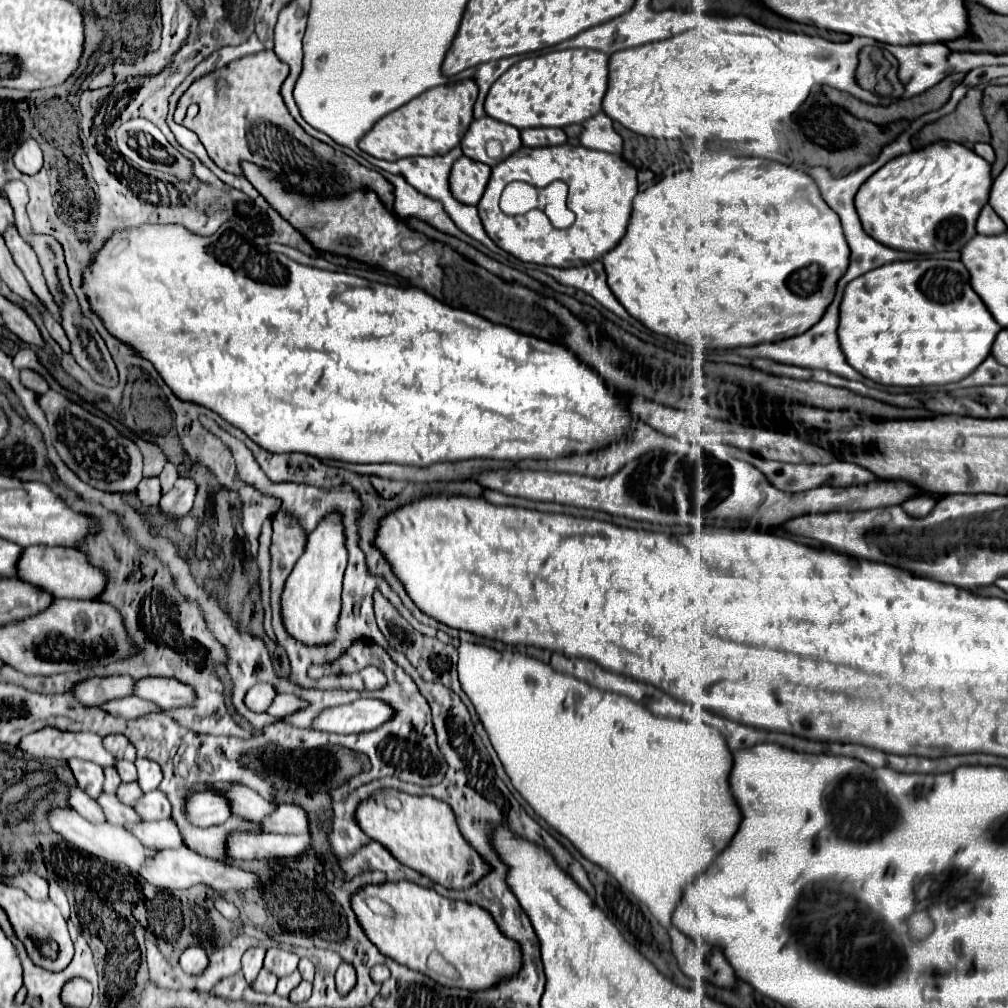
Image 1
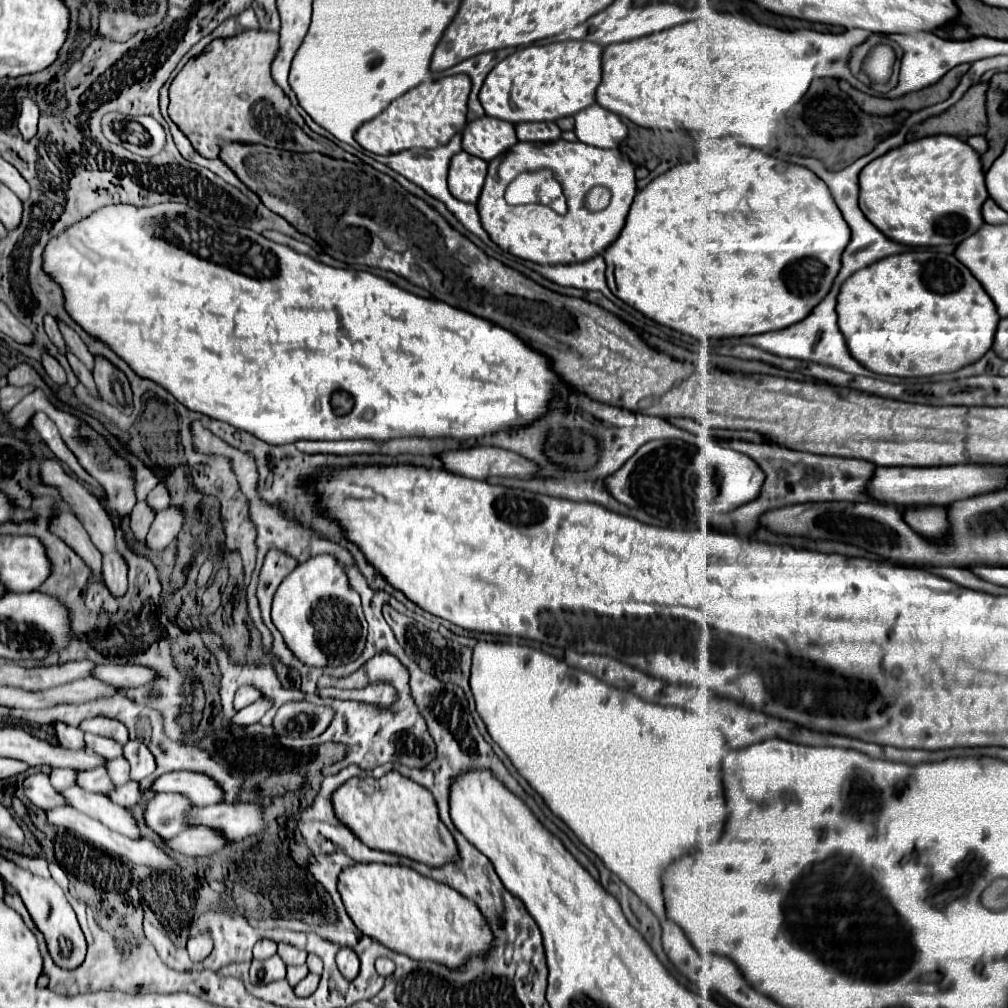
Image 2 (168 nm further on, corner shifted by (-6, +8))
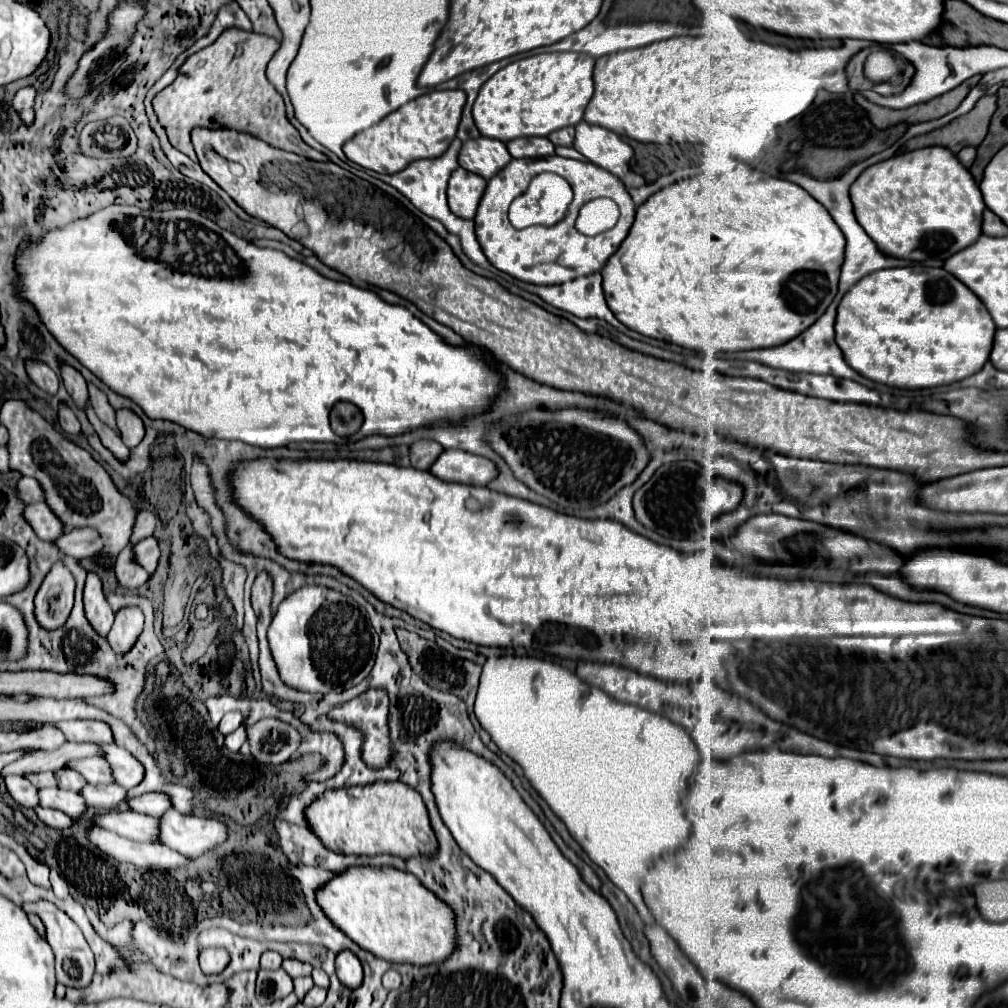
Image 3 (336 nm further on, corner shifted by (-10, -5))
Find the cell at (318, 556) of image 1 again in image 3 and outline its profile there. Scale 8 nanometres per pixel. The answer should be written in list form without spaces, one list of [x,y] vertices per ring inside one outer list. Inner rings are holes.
[[[306,586],[282,600],[268,628],[268,642],[286,686],[322,694],[360,684],[370,674],[378,650],[378,634],[366,610],[348,596],[324,586]]]

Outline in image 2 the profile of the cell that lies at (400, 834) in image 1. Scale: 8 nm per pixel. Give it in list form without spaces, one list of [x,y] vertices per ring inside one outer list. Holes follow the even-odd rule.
[[[396,771],[384,775],[382,779],[372,779],[370,783],[376,787],[376,793],[372,795],[364,791],[366,779],[350,779],[332,795],[338,819],[368,847],[402,855],[430,867],[444,867],[446,863],[458,861],[458,845],[438,817],[438,805],[426,787],[402,777]]]

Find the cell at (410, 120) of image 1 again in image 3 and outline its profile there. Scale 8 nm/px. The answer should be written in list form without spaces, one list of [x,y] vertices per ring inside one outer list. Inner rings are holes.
[[[432,90],[406,106],[390,112],[384,120],[374,124],[372,128],[358,132],[350,138],[342,150],[348,160],[354,164],[380,172],[380,174],[396,174],[404,170],[410,162],[420,158],[436,158],[450,146],[458,130],[458,120],[462,116],[462,104],[466,102],[466,94],[458,90]]]

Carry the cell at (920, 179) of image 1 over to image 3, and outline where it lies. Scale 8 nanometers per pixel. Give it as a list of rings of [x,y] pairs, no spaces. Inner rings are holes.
[[[928,146],[896,154],[874,166],[868,166],[850,186],[850,198],[854,204],[854,216],[858,224],[874,240],[880,252],[894,258],[914,262],[928,262],[928,260],[942,262],[946,260],[946,256],[952,256],[954,252],[966,248],[966,244],[974,244],[974,240],[982,234],[980,224],[986,206],[980,188],[970,176],[968,168],[958,164],[958,158],[948,148]]]

